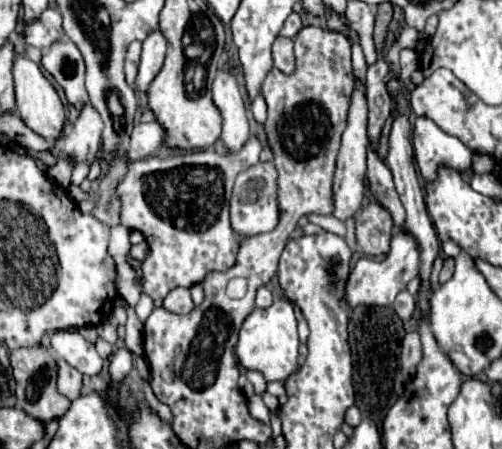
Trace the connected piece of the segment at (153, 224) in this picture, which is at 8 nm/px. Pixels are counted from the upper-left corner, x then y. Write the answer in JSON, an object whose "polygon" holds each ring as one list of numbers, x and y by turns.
{"polygon":[[251,137,245,147,229,161,229,167,209,167,209,151,181,151,177,155,169,155,165,159,151,157,141,161,131,161,127,165,127,173,117,183,117,197,121,201,121,223,129,229,141,231,149,243,151,255,143,259,141,273,143,273,143,289,153,299,163,299,175,287,191,287,201,283,201,279,209,271,227,271,233,267,237,259,239,241,229,223,229,197,233,189,235,177,259,161,261,141]]}

